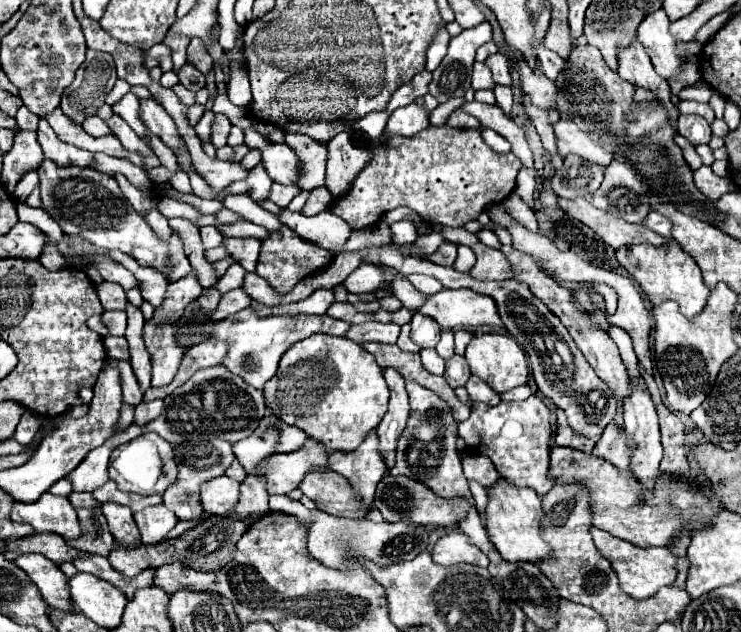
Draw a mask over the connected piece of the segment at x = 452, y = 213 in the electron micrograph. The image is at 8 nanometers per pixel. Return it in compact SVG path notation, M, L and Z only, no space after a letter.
M429 125L427 131L421 131L413 137L381 137L377 141L375 155L371 163L359 173L359 177L353 181L351 189L339 197L329 211L345 219L351 229L363 229L371 227L381 221L381 215L385 211L391 211L395 207L409 207L421 217L431 217L433 221L449 227L463 227L467 221L477 219L481 211L485 211L493 203L501 203L509 193L515 189L515 177L521 169L521 161L513 155L501 155L491 151L479 129L449 129L449 127L433 127Z

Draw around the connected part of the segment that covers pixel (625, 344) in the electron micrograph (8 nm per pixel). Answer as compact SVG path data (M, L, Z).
M611 325L608 329L608 335L617 345L619 353L621 353L621 359L623 359L623 363L625 363L625 367L627 367L627 371L633 373L633 377L637 375L637 377L641 379L641 375L639 375L639 371L637 371L637 357L635 357L633 342L629 334L623 329Z

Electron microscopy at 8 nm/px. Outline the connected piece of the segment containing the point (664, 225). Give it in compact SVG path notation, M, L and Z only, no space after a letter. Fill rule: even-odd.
M651 211L651 213L647 215L645 225L647 225L649 229L653 229L655 233L665 235L665 237L669 237L671 231L673 231L673 223L669 223L669 219L665 219L665 215L661 215L661 213L657 213L657 211Z

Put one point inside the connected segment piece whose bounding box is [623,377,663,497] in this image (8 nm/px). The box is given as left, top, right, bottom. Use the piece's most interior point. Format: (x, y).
(639, 413)

